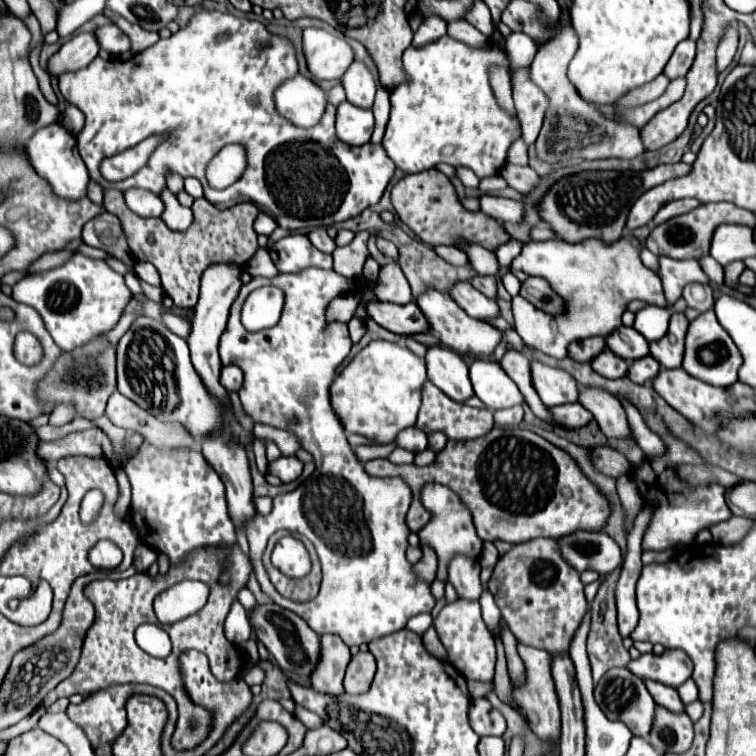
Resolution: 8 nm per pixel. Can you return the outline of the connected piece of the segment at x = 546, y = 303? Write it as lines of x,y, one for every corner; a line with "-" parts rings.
529,277
523,281
519,293
547,315
557,317
565,313
565,299
559,297
559,293
543,277

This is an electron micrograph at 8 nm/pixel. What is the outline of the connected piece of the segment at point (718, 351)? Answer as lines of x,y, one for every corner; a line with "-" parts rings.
714,307
707,313
701,313
695,321
691,321
685,341
685,357
683,357
683,369
715,387
729,387
737,381
737,371
741,367
741,353
737,345
733,345
733,339
729,333
719,325
715,317

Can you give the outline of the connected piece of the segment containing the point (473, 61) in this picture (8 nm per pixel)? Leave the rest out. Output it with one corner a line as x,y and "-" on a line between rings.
449,35
439,37
423,47
407,47
403,53
403,67
411,77
409,83
399,85
391,91
391,117
387,123
387,131
383,137
383,149
397,169
403,173
419,173
433,169
439,163
449,163
453,167
467,167
479,179
499,175
503,165
507,163
509,149
513,141
521,137
519,119
507,113
495,97
495,91
489,83
491,67
509,69
509,59
499,45
487,47
469,47
463,41
457,41

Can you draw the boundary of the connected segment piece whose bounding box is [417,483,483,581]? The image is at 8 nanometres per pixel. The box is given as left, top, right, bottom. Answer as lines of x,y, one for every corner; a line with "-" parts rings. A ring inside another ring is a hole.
427,483
427,485
421,487
421,495
419,497
421,497
423,507
427,507
433,517
417,535
419,535
421,543
429,543
435,549
435,553
439,557
437,579
447,581
447,561
451,559
451,553
463,553
463,555
469,555
473,559
479,559
483,541
475,533
471,513
467,511
467,507
463,507
459,497
455,497
455,493
451,493
451,489
443,487
439,483

